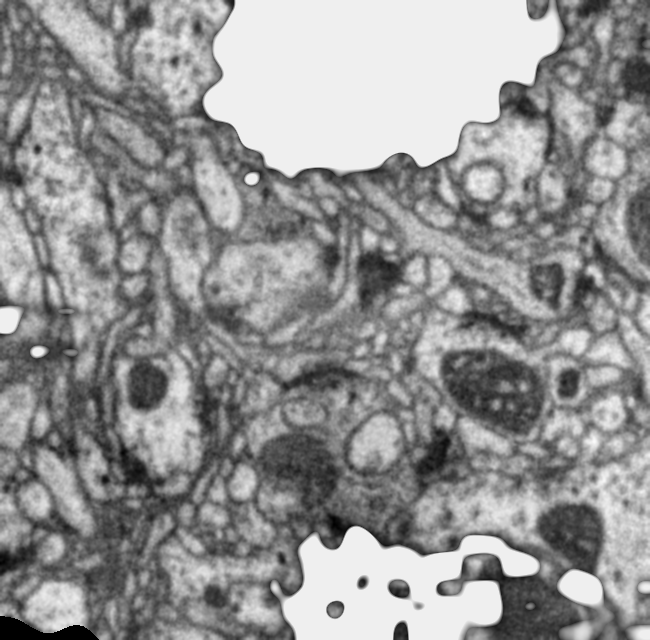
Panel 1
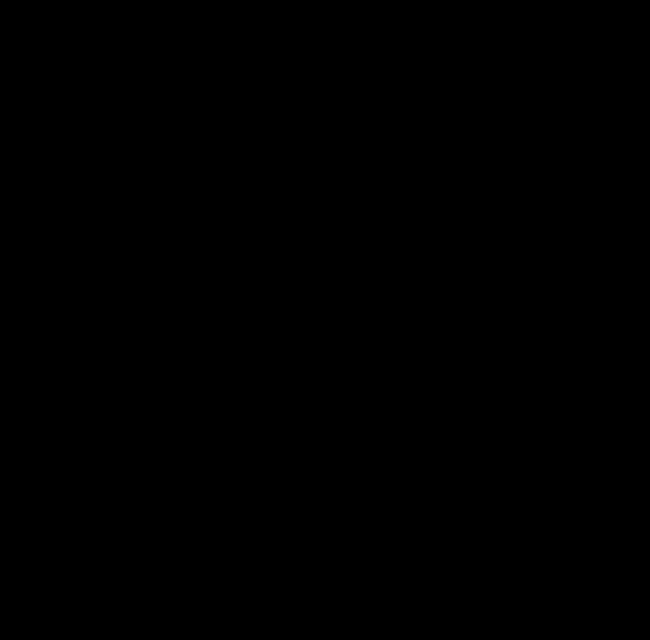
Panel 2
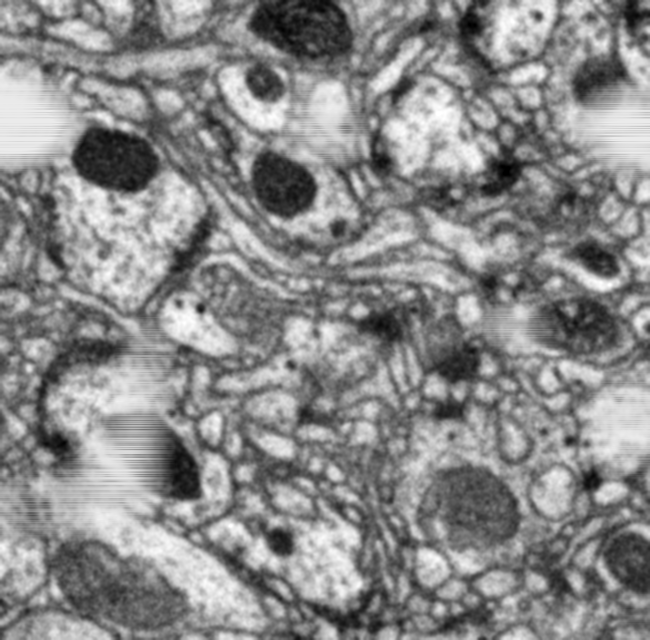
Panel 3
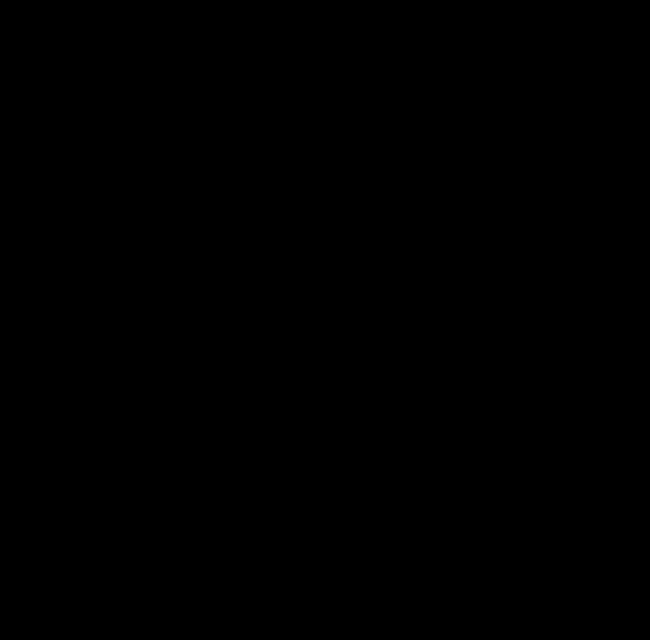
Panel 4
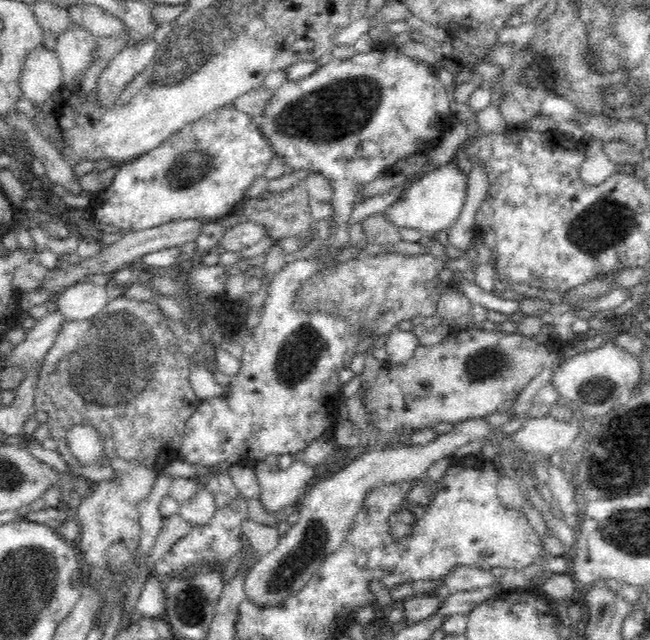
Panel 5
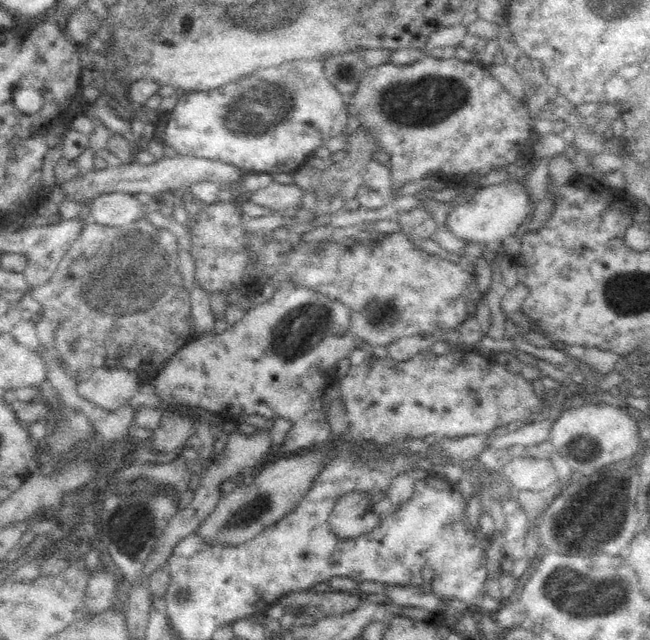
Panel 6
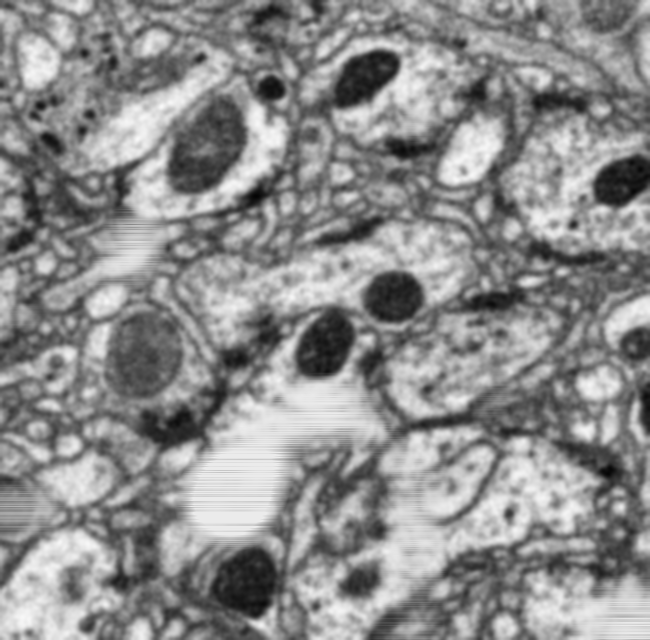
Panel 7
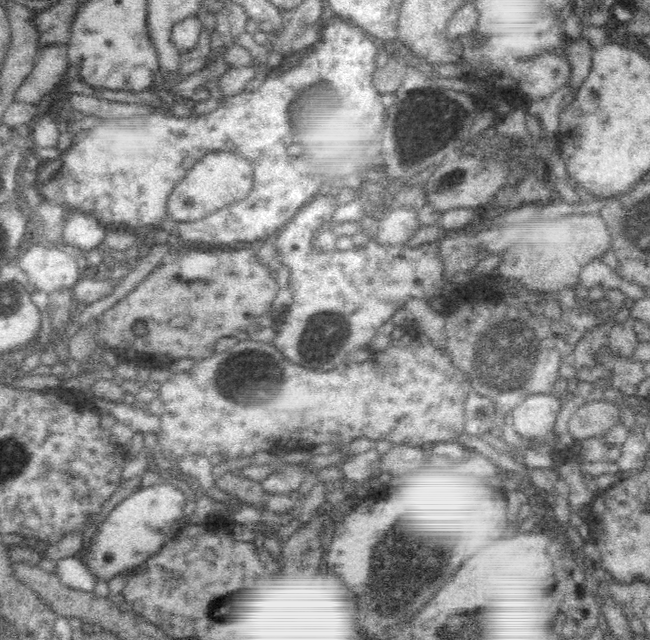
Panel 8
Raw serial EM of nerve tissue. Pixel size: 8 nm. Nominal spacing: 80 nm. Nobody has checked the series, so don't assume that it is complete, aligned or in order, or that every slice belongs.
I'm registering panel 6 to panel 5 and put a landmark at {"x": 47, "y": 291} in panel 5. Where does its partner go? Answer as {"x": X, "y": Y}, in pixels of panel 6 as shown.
{"x": 82, "y": 190}

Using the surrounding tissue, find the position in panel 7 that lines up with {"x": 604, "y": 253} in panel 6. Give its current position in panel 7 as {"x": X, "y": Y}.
{"x": 577, "y": 157}

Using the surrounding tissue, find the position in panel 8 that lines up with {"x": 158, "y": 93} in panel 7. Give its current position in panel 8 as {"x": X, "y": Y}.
{"x": 455, "y": 611}

